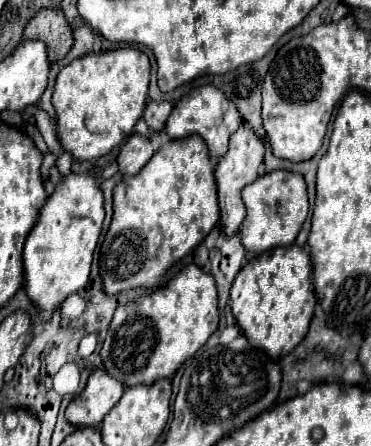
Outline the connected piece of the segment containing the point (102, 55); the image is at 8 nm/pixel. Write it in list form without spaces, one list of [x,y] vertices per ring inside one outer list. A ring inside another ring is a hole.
[[[136,49],[90,53],[66,65],[56,79],[52,105],[56,109],[58,137],[76,161],[94,163],[120,147],[144,113],[148,99],[150,61]]]

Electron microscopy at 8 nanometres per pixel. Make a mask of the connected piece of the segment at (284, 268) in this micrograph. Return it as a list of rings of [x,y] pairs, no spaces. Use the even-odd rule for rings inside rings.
[[[292,243],[252,257],[234,279],[230,303],[236,323],[252,347],[266,351],[272,359],[286,355],[306,337],[316,307],[308,251]]]

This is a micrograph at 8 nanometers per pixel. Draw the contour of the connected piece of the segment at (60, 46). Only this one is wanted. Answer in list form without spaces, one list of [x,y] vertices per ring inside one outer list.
[[[40,9],[24,29],[24,39],[46,43],[52,63],[64,59],[74,45],[72,29],[60,9]]]

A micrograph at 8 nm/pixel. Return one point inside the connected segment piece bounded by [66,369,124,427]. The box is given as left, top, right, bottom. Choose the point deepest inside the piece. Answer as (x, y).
(101, 392)

